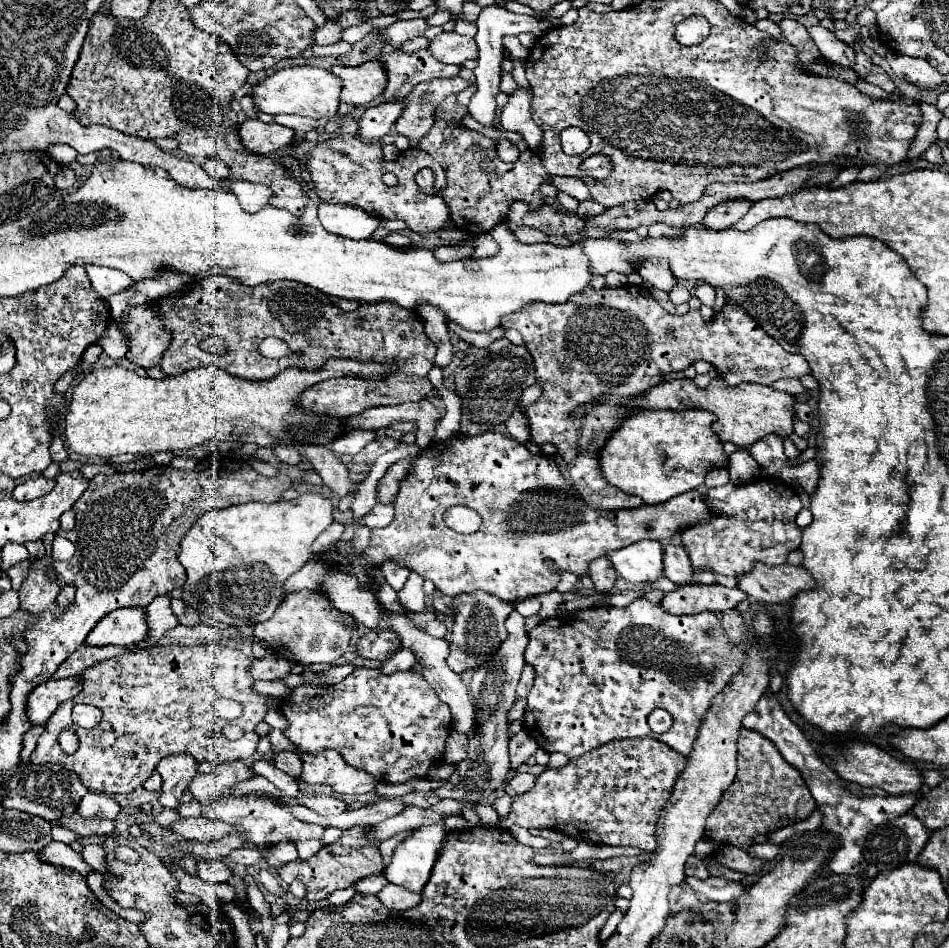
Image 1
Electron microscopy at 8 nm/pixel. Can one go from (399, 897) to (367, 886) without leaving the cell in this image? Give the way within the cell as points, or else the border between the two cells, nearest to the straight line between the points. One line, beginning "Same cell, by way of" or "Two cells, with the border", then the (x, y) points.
Two cells, with the border (376, 895), (387, 884), (389, 884)

